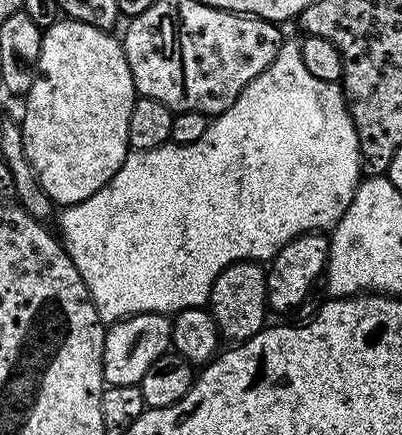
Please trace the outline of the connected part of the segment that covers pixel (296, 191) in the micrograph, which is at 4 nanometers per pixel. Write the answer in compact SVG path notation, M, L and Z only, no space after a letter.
M288 40L280 49L277 59L241 94L233 104L226 106L208 124L205 135L192 145L176 145L168 143L160 149L145 149L127 154L118 173L97 190L86 203L72 205L63 217L62 244L71 256L71 264L83 277L89 300L99 312L100 322L118 323L129 317L140 317L150 313L175 315L184 309L197 309L206 306L212 300L217 279L231 265L238 261L274 258L280 249L284 249L290 241L305 233L331 231L339 224L345 211L351 205L355 193L364 176L363 142L359 140L359 126L356 125L352 106L345 96L342 84L325 82L313 75L306 67L303 58L303 46L299 41Z

